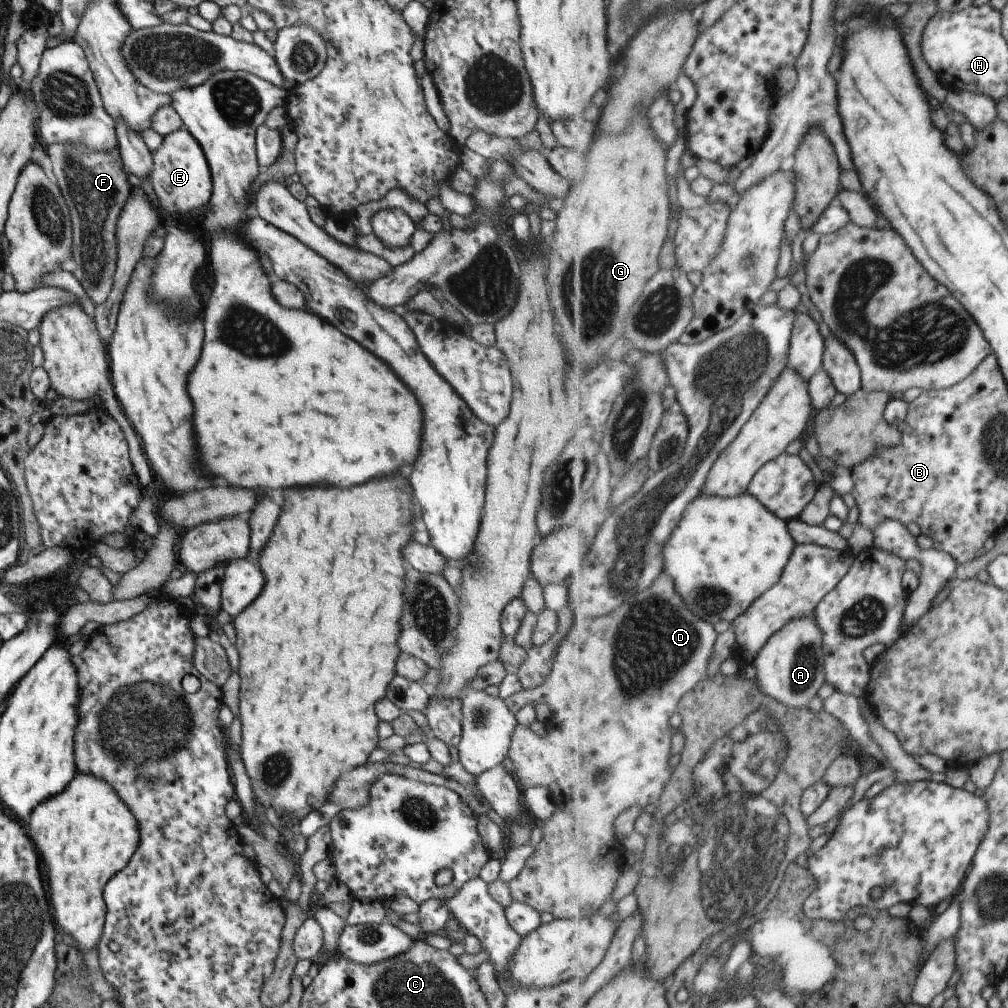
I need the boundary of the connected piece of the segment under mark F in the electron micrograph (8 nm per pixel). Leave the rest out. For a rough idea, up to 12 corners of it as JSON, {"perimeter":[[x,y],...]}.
{"perimeter":[[117,144],[46,147],[72,228],[70,273],[111,292],[131,186]]}

